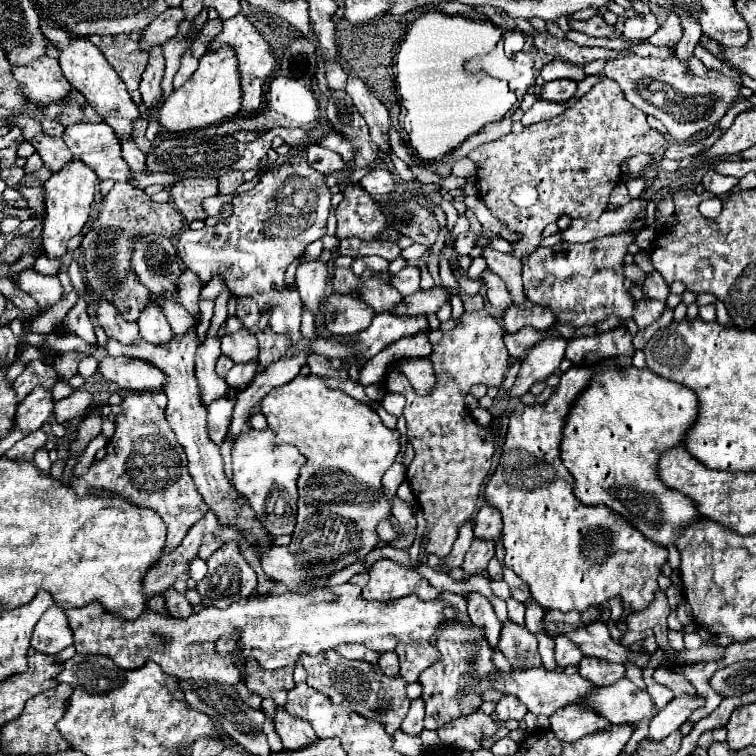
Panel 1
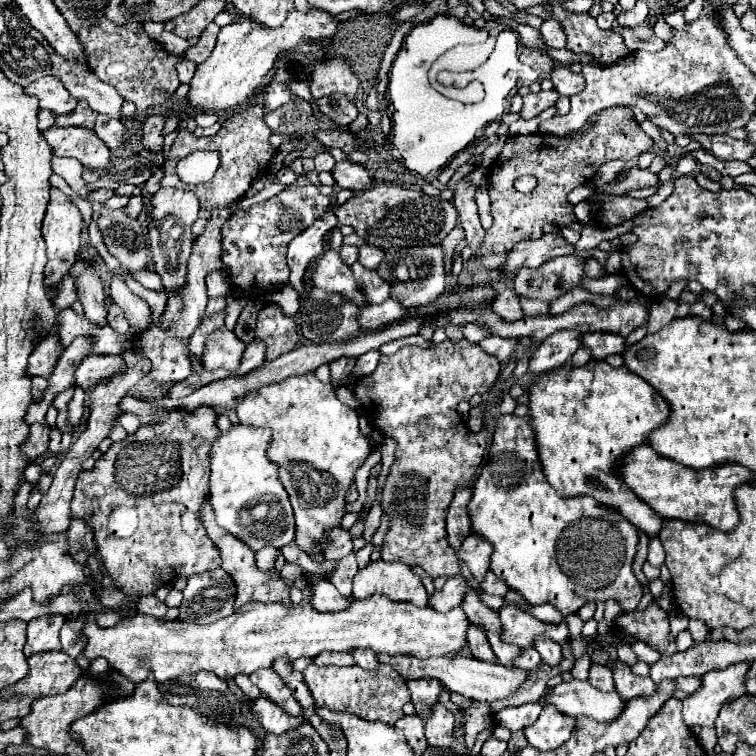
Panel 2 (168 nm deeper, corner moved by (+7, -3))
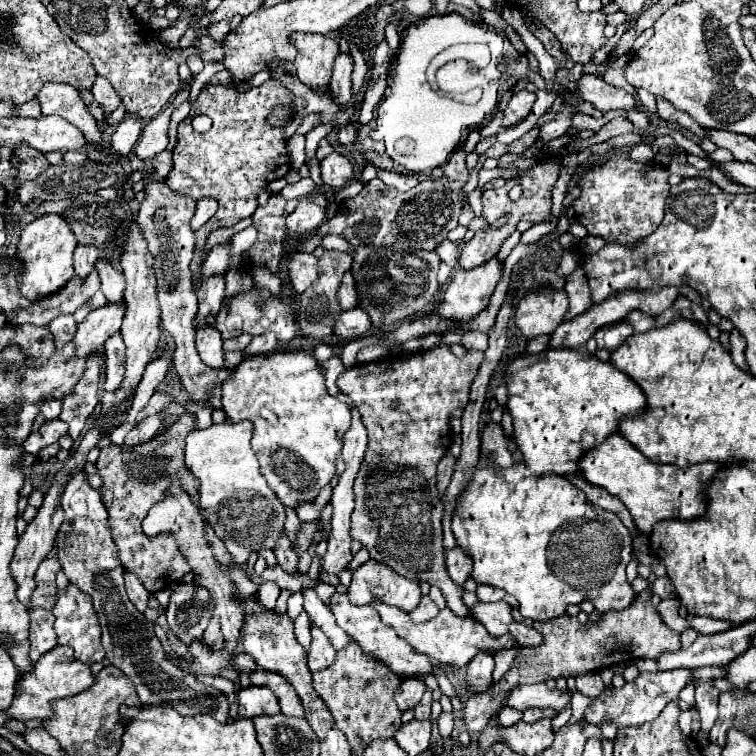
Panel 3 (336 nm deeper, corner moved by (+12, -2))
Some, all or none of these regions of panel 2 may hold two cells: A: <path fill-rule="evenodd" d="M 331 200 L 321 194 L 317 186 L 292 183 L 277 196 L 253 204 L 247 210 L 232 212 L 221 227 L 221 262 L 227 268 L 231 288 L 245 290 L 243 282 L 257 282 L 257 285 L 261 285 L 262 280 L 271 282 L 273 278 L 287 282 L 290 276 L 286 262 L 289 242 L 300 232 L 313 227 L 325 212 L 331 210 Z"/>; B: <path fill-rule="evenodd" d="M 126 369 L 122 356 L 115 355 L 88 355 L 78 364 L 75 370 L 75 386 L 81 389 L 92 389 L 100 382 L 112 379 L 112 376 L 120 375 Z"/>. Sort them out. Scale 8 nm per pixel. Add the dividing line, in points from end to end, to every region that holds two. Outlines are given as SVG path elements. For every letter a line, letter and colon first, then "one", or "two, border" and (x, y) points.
A: one
B: one

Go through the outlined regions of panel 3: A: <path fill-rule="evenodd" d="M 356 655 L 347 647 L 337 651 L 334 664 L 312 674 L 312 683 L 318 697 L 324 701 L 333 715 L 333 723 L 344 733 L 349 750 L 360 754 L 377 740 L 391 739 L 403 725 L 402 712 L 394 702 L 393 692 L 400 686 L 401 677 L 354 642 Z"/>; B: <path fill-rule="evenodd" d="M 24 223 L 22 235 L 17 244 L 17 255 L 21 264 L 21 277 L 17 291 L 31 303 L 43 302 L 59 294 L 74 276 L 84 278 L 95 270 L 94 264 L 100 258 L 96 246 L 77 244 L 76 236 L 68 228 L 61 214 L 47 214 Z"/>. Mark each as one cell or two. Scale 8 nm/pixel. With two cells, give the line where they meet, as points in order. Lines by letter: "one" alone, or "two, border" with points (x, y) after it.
A: one
B: two, border (77, 244), (72, 256), (75, 275)

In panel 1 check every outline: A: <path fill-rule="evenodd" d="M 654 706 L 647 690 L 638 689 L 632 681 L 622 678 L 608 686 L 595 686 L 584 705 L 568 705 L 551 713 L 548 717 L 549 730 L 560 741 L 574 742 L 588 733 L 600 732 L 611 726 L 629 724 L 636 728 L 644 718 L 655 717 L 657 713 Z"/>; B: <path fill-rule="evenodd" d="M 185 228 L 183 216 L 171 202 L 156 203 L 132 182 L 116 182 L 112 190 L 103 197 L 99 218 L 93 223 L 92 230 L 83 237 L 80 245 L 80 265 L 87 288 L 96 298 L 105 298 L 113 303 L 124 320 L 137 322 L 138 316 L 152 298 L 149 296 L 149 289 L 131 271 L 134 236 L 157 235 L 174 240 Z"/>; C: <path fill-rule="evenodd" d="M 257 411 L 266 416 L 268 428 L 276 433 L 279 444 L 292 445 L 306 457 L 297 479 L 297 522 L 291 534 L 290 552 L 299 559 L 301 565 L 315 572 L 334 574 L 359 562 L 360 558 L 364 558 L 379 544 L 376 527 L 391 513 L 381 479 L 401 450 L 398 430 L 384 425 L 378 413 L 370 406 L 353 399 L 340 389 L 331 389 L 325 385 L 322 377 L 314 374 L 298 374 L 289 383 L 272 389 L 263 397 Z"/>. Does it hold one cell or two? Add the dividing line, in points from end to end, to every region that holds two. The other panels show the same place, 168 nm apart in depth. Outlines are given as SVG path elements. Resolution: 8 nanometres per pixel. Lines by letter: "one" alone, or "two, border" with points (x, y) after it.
A: two, border (584, 705), (603, 716), (611, 725)
B: one
C: one

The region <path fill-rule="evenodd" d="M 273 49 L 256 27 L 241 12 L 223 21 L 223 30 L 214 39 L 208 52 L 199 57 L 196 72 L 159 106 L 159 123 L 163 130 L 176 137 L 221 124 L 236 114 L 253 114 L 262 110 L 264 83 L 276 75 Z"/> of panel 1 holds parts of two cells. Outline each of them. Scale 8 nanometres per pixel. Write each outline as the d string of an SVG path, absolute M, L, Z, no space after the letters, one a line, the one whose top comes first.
M241 12L223 21L223 30L219 32L219 35L214 39L211 46L209 46L209 50L218 49L225 44L231 45L232 48L234 48L239 65L239 76L243 95L241 113L246 115L258 113L262 110L262 94L264 91L262 87L264 87L264 83L266 83L267 79L276 75L276 68L278 68L276 63L277 59L275 59L276 54L274 54L273 49L270 48L270 45L268 45L264 37L260 35L252 22Z
M225 44L199 57L199 67L192 77L182 87L172 91L159 106L159 123L163 130L183 137L209 125L221 124L241 113L242 96L236 53L231 45Z

